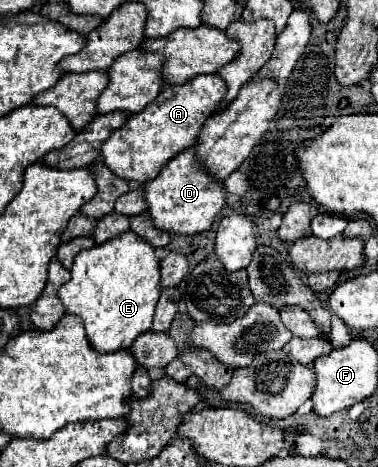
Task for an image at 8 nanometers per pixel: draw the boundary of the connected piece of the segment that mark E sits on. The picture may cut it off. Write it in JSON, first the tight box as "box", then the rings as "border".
{"box":[59,230,159,354],"border":[[[129,230],[79,252],[71,268],[71,280],[59,288],[59,300],[67,314],[83,320],[91,348],[107,354],[129,348],[141,332],[151,328],[159,292],[159,260],[155,248],[135,238]]]}

